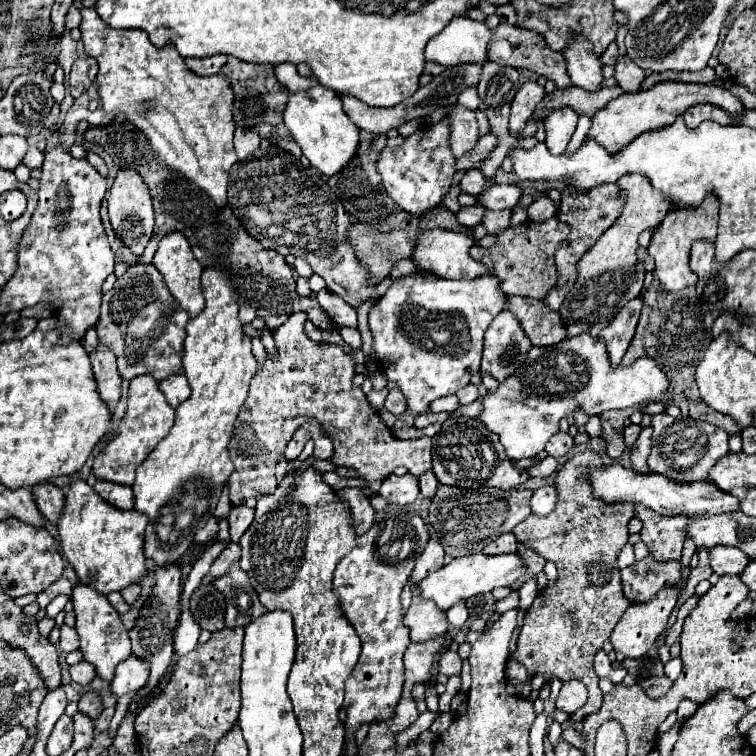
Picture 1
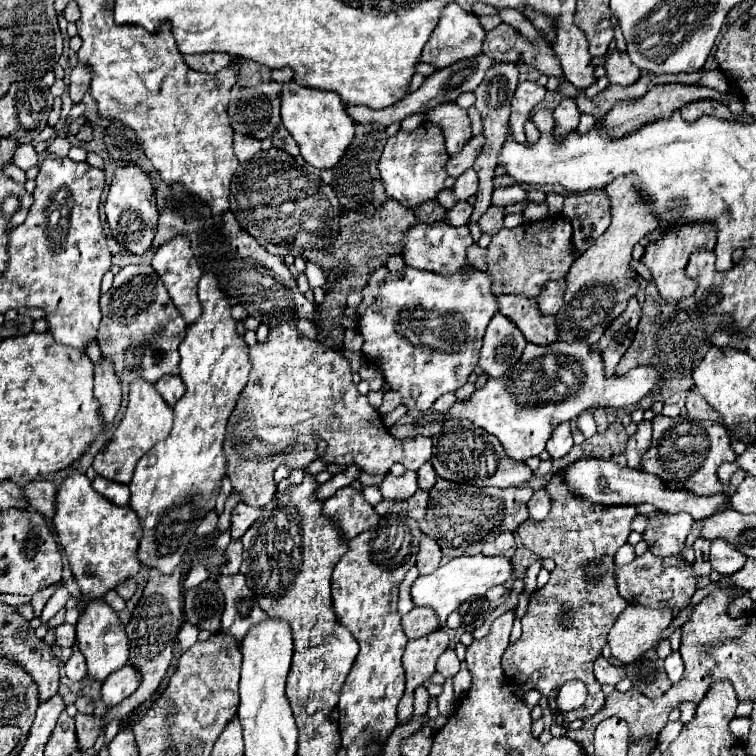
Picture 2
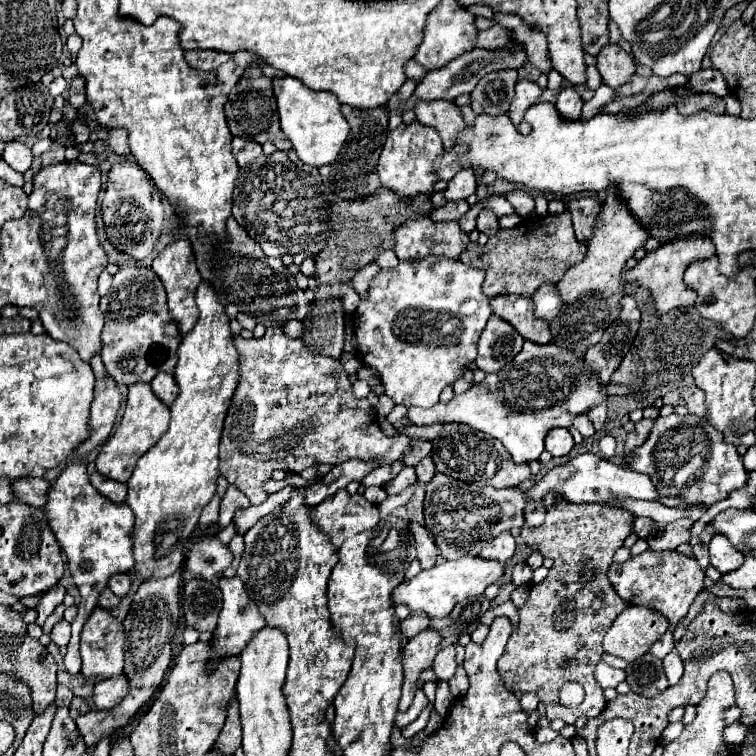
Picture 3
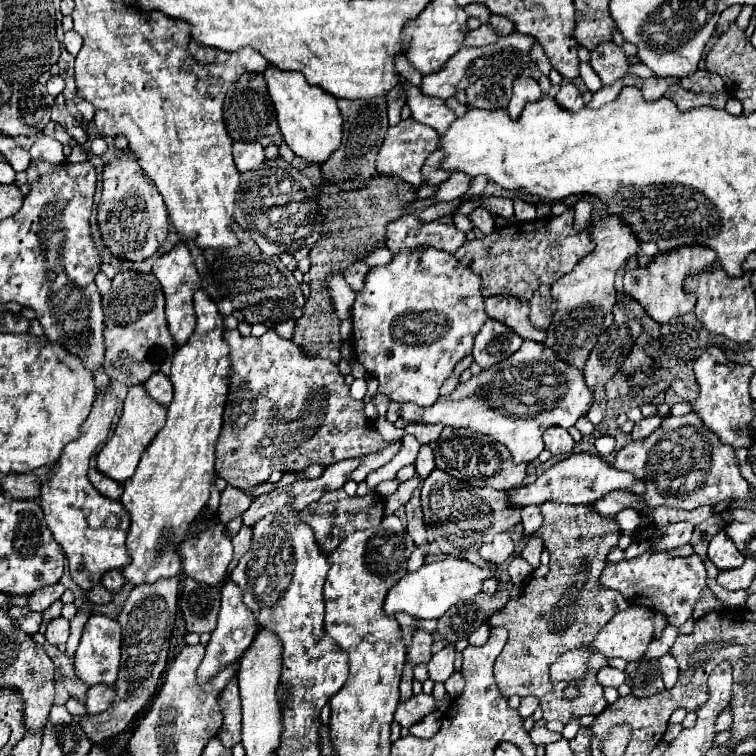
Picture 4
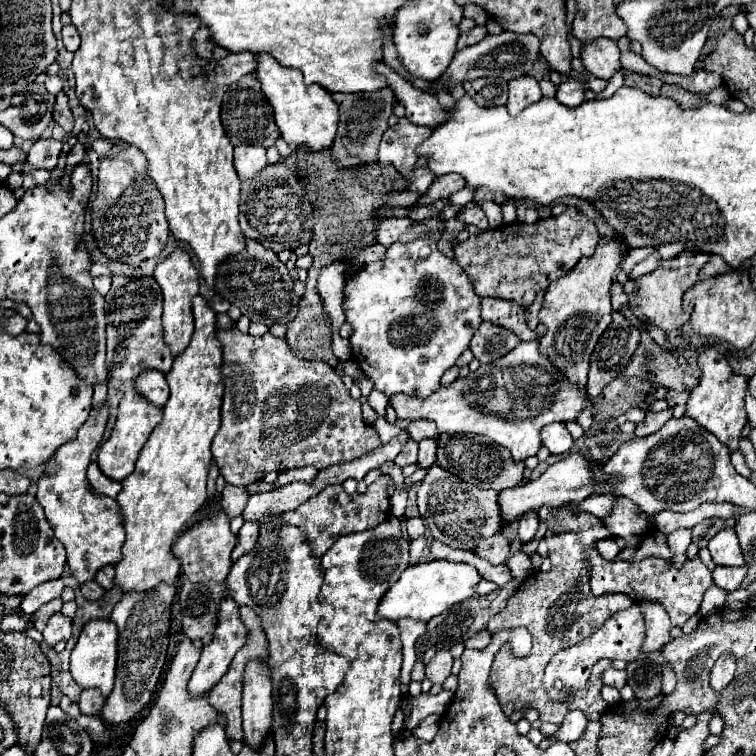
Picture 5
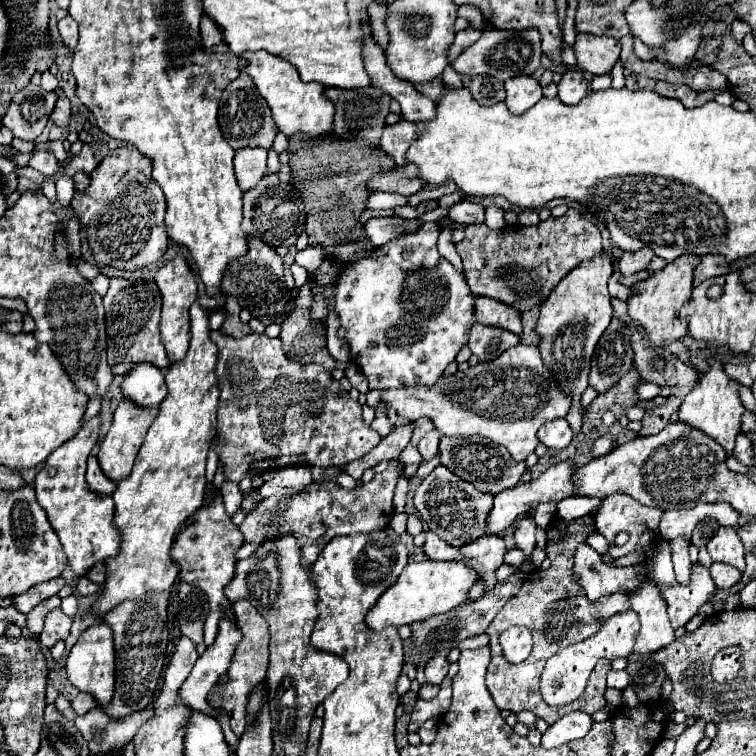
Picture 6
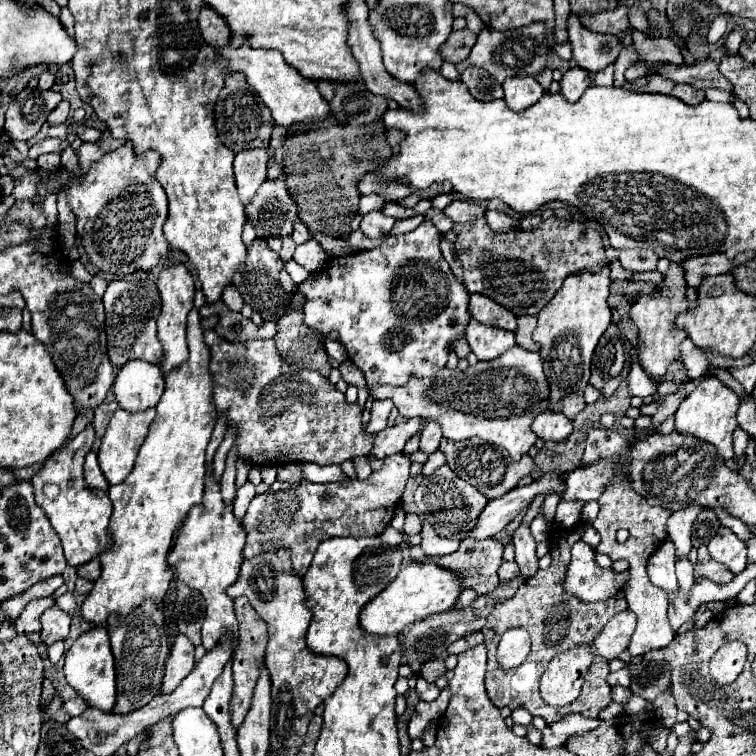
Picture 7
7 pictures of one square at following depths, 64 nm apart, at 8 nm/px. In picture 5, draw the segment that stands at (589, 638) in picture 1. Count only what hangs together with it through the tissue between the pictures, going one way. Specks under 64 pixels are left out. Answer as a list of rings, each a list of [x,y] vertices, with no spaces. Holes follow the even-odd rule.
[[[540,508],[540,520],[546,524],[592,524],[592,528],[582,530],[582,532],[566,532],[566,534],[556,534],[546,538],[548,542],[548,556],[552,562],[552,568],[548,574],[534,574],[534,578],[528,578],[522,582],[522,586],[516,590],[516,594],[508,600],[506,608],[492,616],[488,622],[488,632],[494,634],[498,628],[516,628],[524,626],[532,634],[532,652],[524,658],[518,658],[512,654],[510,644],[504,644],[500,652],[494,658],[492,672],[490,672],[490,684],[496,690],[496,696],[502,706],[508,702],[516,704],[516,710],[524,708],[524,704],[532,704],[540,712],[540,720],[546,722],[556,722],[560,724],[564,716],[572,710],[582,710],[584,714],[592,712],[604,712],[608,704],[600,696],[602,688],[602,672],[612,664],[612,660],[598,660],[598,664],[592,668],[590,680],[584,686],[584,694],[578,694],[578,698],[566,698],[562,702],[548,700],[544,698],[544,684],[542,684],[542,674],[546,663],[550,659],[568,648],[578,644],[580,640],[592,636],[612,614],[626,610],[632,606],[632,600],[624,594],[602,594],[594,596],[590,590],[590,564],[588,564],[588,552],[596,548],[596,542],[614,538],[610,530],[602,524],[602,518],[596,518],[594,514],[586,512],[572,512],[566,508]]]

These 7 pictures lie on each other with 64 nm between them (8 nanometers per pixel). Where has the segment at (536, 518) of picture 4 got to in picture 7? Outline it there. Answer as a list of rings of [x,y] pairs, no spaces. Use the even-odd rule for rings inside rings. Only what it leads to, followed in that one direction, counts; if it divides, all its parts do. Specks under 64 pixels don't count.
[[[518,526],[512,544],[516,548],[516,564],[520,566],[520,572],[524,578],[530,578],[538,570],[538,558],[536,558],[536,542],[530,532],[530,526]]]

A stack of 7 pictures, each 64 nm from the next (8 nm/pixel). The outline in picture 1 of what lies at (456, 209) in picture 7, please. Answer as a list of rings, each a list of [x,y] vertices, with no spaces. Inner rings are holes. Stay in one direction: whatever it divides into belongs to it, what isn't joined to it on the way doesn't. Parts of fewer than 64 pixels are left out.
[[[488,210],[484,216],[484,226],[488,230],[488,234],[500,234],[506,228],[510,228],[510,218],[512,218],[512,210]]]

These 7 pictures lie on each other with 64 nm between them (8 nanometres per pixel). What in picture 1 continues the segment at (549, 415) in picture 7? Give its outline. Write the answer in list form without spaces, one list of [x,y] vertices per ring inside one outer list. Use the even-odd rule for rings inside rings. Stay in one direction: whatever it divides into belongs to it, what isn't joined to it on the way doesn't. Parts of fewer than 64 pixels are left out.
[[[558,432],[548,444],[546,444],[546,452],[554,458],[562,458],[570,448],[572,448],[572,436],[568,432]]]

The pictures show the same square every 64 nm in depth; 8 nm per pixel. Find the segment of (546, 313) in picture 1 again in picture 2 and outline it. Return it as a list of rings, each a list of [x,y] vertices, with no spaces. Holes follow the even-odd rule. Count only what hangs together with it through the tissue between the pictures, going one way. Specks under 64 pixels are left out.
[[[498,296],[500,312],[520,328],[528,342],[548,346],[558,340],[558,326],[554,316],[544,316],[538,310],[536,298],[526,296]]]

